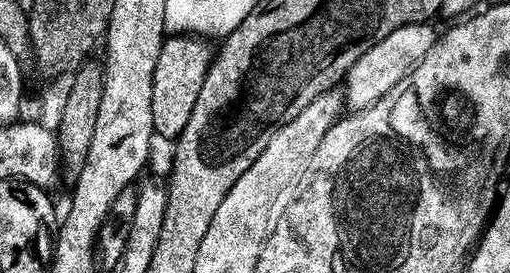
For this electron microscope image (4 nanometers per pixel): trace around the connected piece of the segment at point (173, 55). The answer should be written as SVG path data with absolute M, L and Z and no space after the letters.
M171 36L164 41L161 60L157 60L157 72L153 76L153 124L158 137L178 140L185 132L213 61L213 50L206 45L210 46L195 36Z

